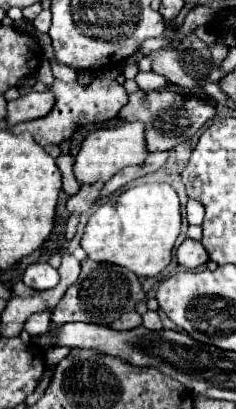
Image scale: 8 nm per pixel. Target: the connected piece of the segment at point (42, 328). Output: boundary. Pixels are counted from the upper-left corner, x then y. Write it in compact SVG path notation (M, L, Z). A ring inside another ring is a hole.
M44 311L44 313L32 315L32 317L26 321L24 329L26 329L32 337L34 337L34 335L40 335L40 333L46 333L46 331L50 329L50 313Z

